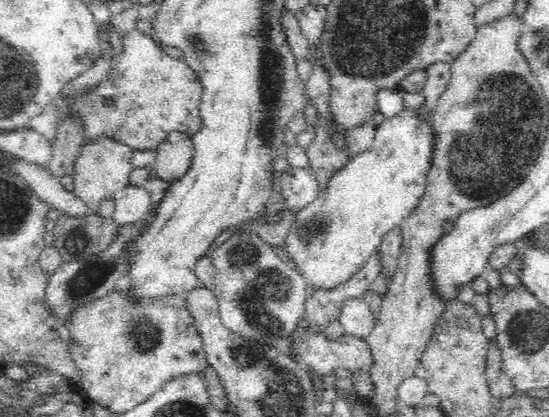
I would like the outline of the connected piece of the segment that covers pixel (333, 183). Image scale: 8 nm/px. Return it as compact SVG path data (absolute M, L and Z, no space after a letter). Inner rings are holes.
M404 109L398 116L387 118L377 127L373 144L369 151L354 155L344 168L326 181L324 189L318 191L314 199L295 211L286 237L282 239L283 251L288 251L306 285L316 290L332 291L353 278L379 249L381 238L390 229L401 225L426 191L426 171L430 168L433 147L428 121L420 120L414 110Z

